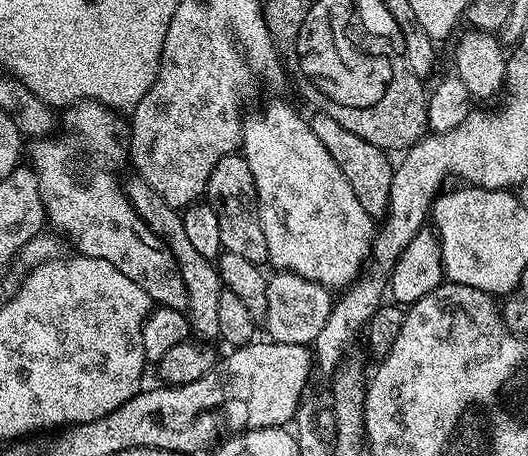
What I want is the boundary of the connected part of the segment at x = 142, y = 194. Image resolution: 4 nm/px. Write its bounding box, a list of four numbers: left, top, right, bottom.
[123,179,223,341]

